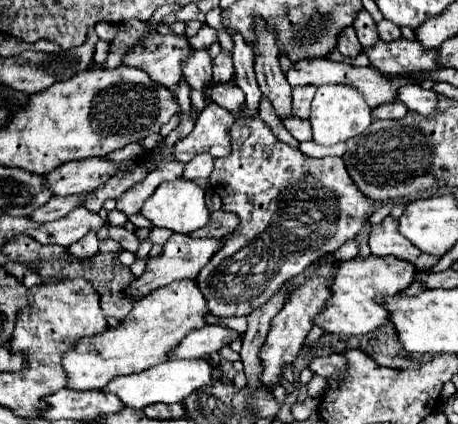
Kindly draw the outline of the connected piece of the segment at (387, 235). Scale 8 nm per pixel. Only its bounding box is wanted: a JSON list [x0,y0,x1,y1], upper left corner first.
[370,215,442,271]

